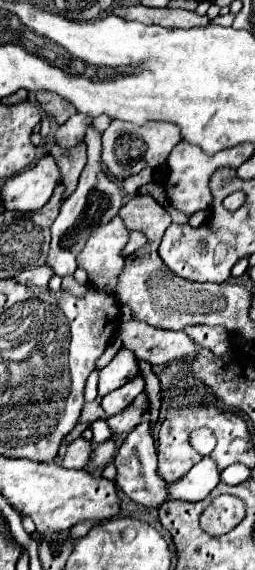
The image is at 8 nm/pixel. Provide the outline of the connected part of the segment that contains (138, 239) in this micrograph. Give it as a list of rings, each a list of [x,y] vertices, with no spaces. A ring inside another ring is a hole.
[[[132,232],[132,234],[130,234],[130,240],[128,240],[128,244],[126,244],[126,254],[132,254],[132,252],[136,252],[138,248],[142,248],[144,242],[148,242],[148,238],[146,238],[142,232]]]

